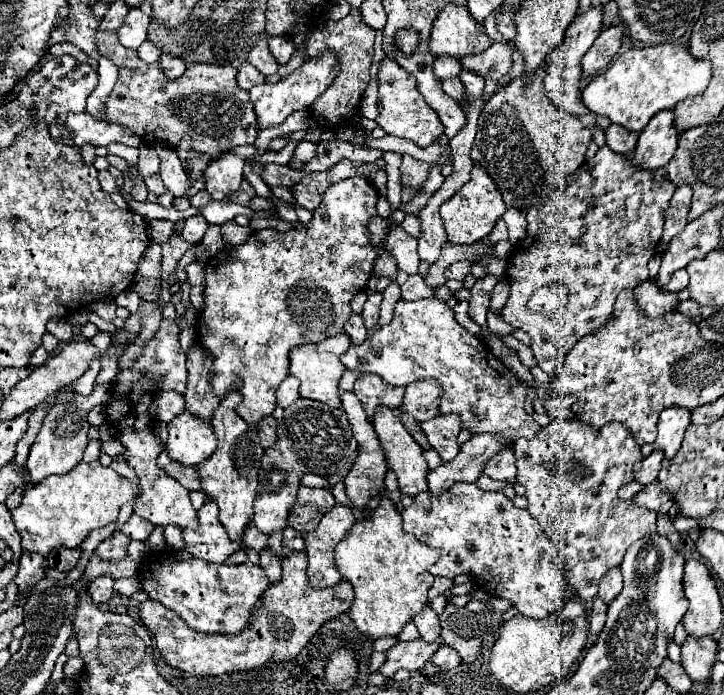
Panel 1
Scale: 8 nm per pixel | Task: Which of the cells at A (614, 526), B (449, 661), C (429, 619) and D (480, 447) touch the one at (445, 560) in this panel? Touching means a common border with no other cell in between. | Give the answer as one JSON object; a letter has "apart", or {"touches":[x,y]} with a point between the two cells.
{"A":{"touches":[541,528]},"B":"apart","C":"apart","D":{"touches":[449,488]}}

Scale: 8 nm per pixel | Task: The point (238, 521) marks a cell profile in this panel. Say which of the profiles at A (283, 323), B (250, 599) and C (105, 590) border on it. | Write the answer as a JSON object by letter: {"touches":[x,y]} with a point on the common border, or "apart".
{"A":{"touches":[236,407]},"B":"apart","C":"apart"}

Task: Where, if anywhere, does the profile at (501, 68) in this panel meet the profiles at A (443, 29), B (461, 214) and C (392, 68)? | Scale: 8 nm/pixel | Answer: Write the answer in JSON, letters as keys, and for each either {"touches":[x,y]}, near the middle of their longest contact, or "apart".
{"A":{"touches":[476,53]},"B":"apart","C":"apart"}

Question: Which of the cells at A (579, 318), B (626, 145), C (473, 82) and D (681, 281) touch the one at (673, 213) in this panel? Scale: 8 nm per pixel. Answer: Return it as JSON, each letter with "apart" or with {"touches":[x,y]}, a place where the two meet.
{"A":{"touches":[664,213]},"B":"apart","C":"apart","D":"apart"}

